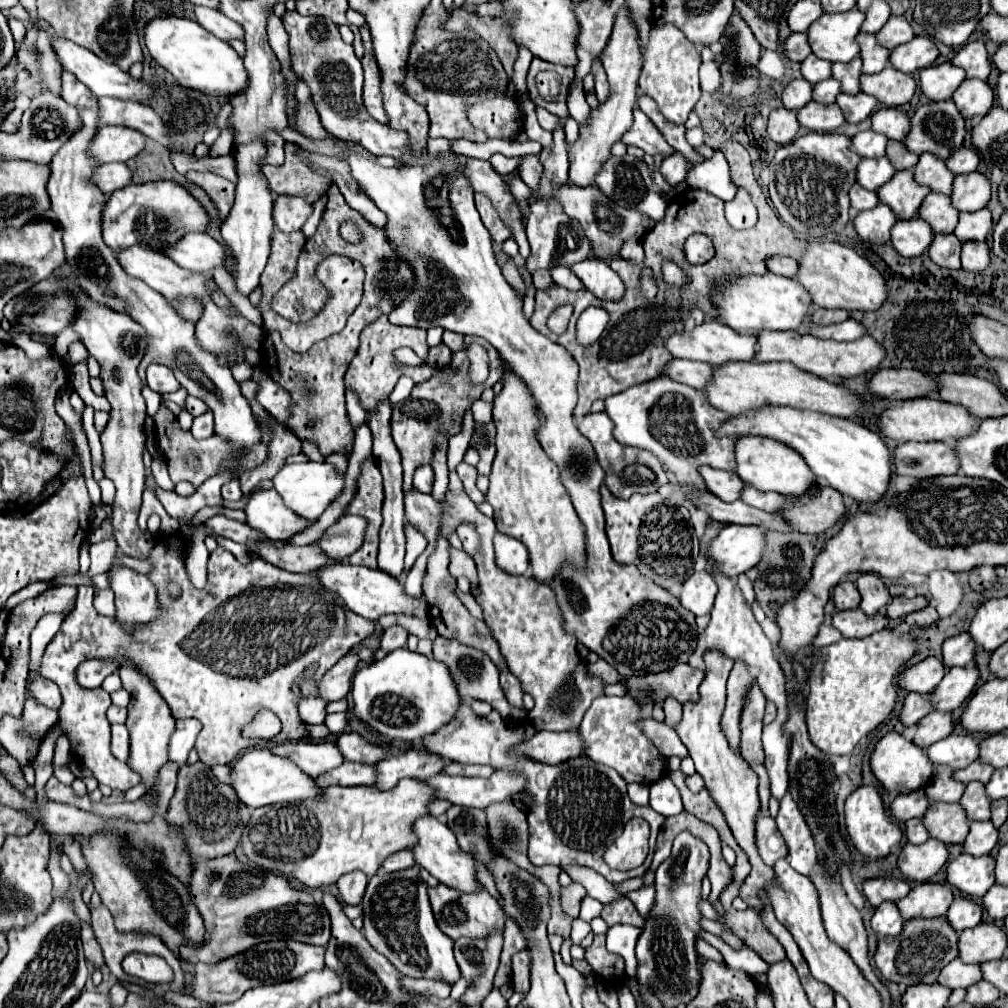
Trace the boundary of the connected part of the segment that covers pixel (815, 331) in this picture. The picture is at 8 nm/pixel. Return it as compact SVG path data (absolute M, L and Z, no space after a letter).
M849 318L849 320L841 322L841 324L817 326L817 328L813 328L811 320L807 320L803 330L813 334L813 336L819 336L819 338L831 338L831 340L839 340L839 342L841 340L857 340L857 338L867 334L867 328L859 320L855 320L855 318Z

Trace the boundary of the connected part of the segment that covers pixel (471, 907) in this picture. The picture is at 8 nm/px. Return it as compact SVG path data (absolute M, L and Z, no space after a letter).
M439 884L435 888L429 888L427 892L429 892L429 900L431 900L431 908L433 908L437 926L441 928L443 934L447 934L453 940L457 940L461 936L485 940L493 932L505 930L505 912L503 912L501 904L485 888L479 888L473 894L463 894L459 890L451 890L451 888Z

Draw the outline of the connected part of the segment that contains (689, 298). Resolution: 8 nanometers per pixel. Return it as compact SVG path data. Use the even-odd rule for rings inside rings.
M691 190L691 192L687 192L687 196L689 196L689 200L685 200L685 204L681 204L681 206L673 204L667 210L667 214L675 214L675 216L667 216L667 218L663 218L663 222L657 222L655 228L649 230L641 242L645 248L643 266L649 266L655 272L657 284L659 284L659 292L653 302L647 302L639 294L641 268L629 264L623 258L611 262L611 268L621 276L621 280L627 286L625 298L621 302L605 302L605 300L595 298L589 290L569 292L561 286L551 286L549 290L545 290L545 292L539 290L535 294L535 312L529 320L531 326L535 330L539 330L541 334L545 334L547 338L551 338L553 342L563 344L575 356L575 360L579 364L579 380L577 380L579 402L575 408L577 418L583 418L589 412L593 400L597 400L597 398L607 398L607 396L623 392L635 384L643 384L643 382L665 376L663 370L667 368L667 362L671 362L671 358L673 358L669 354L669 350L665 348L665 338L683 330L683 320L687 318L687 312L691 308L699 308L711 320L717 318L717 310L713 308L711 296L717 292L719 282L725 282L727 278L741 278L747 274L765 274L767 258L779 254L779 256L789 256L789 258L799 260L801 254L807 250L807 242L799 240L789 226L779 222L779 218L775 216L773 210L769 210L771 212L769 222L765 218L761 218L761 222L757 222L755 234L753 234L753 230L739 230L739 234L737 234L737 230L731 228L725 220L725 214L723 214L725 202L721 198L717 198L705 190ZM691 234L705 234L711 238L711 242L715 246L715 256L707 264L701 264L701 266L687 264L685 254L683 254L683 244ZM665 258L675 260L683 268L683 272L691 278L687 286L673 288L663 282L661 262ZM563 304L573 306L573 318L569 322L567 332L563 336L555 336L547 328L547 318ZM587 306L605 308L609 312L609 324L607 324L607 330L603 332L601 340L597 340L591 348L579 348L579 344L575 342L575 322Z

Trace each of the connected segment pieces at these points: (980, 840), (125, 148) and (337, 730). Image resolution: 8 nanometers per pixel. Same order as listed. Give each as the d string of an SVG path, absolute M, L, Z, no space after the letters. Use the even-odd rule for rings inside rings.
M989 820L971 822L969 836L963 842L963 852L971 856L985 856L995 848L995 844L997 844L997 830Z
M101 126L91 142L91 154L107 162L127 162L145 148L145 136L125 126Z
M329 714L329 730L333 734L341 734L347 726L347 718L345 714Z

